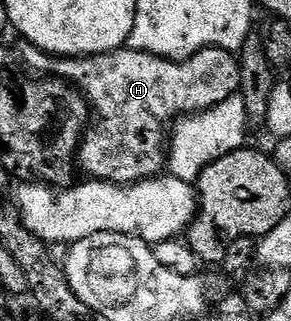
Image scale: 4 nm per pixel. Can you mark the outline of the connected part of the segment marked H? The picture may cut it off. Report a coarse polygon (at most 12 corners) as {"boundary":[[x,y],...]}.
{"boundary":[[124,46],[51,56],[28,72],[62,78],[93,119],[84,177],[138,184],[167,166],[176,118],[236,95],[240,57],[175,61]]}

